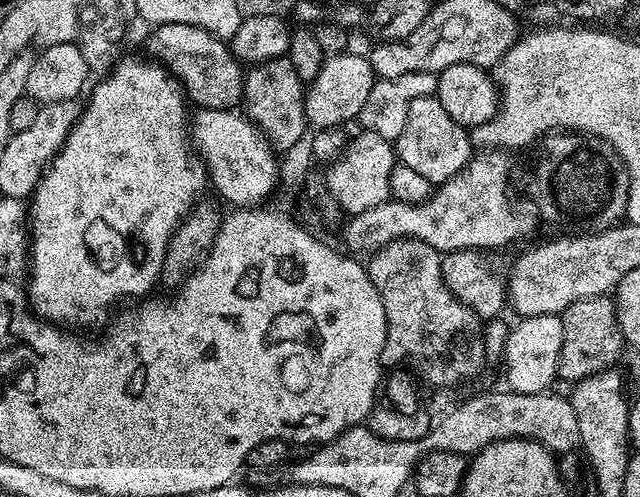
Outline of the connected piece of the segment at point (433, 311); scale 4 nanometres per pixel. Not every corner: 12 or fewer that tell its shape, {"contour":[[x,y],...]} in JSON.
{"contour":[[398,238],[370,255],[383,365],[431,386],[483,370],[484,323],[443,254]]}

